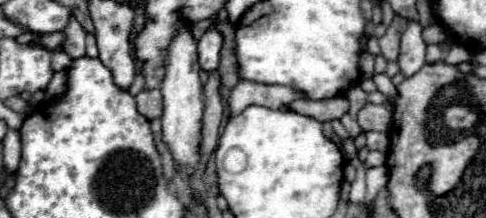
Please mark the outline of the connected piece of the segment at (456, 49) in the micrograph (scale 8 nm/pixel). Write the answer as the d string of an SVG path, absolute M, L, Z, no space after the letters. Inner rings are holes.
M452 45L452 49L448 51L448 57L446 57L446 63L452 63L452 65L458 65L458 63L464 63L464 61L468 61L470 59L470 55L468 55L468 51L462 47L462 45Z

